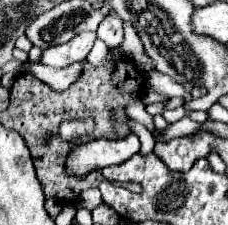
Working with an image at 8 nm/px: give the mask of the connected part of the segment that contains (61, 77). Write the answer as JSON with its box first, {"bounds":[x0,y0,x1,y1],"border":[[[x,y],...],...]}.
{"bounds":[27,63,81,89],"border":[[[31,63],[27,67],[29,73],[37,75],[41,81],[45,81],[47,85],[55,87],[55,89],[67,89],[81,73],[81,63],[77,65],[69,65],[67,69],[53,69],[53,67],[47,67],[45,63]]]}

